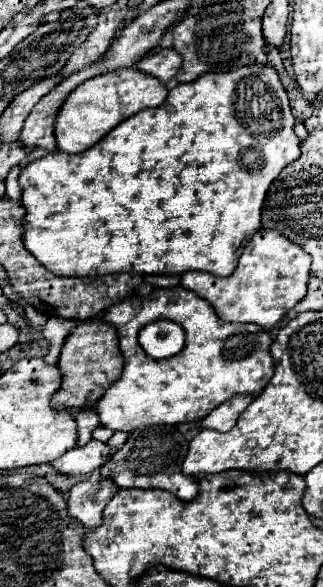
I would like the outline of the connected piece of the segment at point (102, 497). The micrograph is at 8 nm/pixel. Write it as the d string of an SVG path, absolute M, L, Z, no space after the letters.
M110 478L98 482L78 482L68 490L68 514L80 520L86 528L96 528L102 520L102 510L118 492L118 486Z

